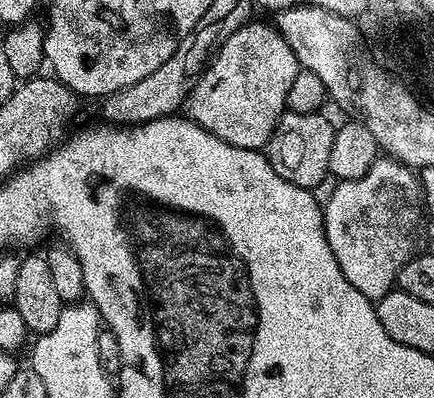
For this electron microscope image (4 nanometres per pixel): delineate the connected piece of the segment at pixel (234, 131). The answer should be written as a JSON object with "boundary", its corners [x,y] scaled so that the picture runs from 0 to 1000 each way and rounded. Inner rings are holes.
{"boundary":[[[576,53],[553,68],[502,123],[486,156],[463,181],[461,198],[445,219],[431,251],[431,289],[468,324],[495,344],[544,369],[567,369],[581,379],[618,362],[631,324],[661,276],[661,234],[671,234],[671,204],[680,204],[689,161],[671,113],[638,78],[636,65]]]}

